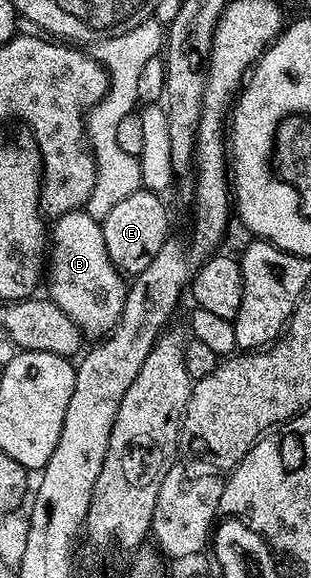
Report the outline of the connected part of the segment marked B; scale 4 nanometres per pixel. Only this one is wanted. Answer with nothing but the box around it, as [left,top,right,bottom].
[47,209,127,339]

